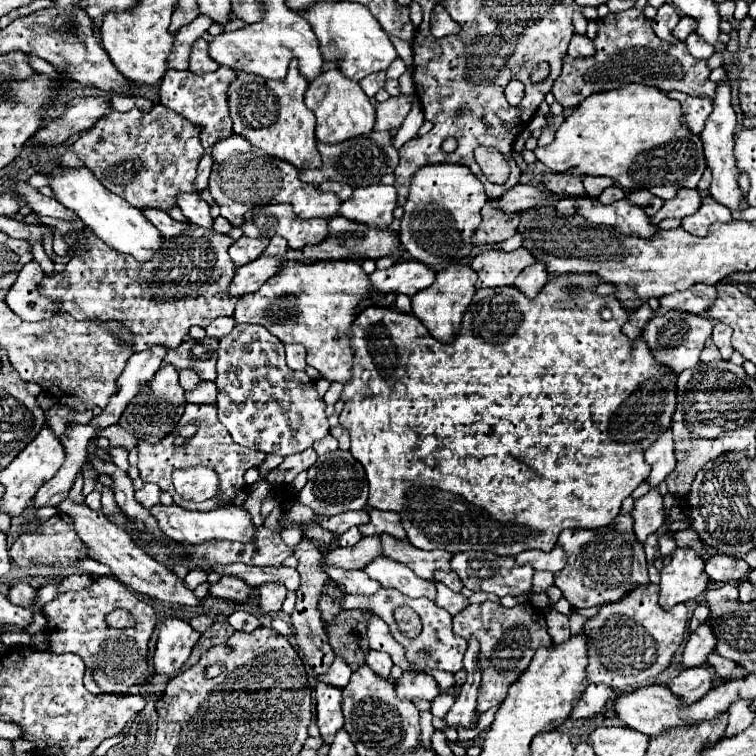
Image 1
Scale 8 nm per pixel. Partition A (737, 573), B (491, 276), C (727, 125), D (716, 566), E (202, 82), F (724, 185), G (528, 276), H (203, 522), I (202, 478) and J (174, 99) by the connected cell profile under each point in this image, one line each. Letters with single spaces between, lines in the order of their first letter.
A D
B
C F
E J
G
H
I

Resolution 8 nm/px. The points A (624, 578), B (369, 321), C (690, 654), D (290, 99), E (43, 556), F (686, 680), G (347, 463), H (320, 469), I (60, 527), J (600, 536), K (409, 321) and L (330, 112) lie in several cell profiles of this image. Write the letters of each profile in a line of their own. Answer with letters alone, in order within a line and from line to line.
A J
B K
C
D
E I
F
G H
L

